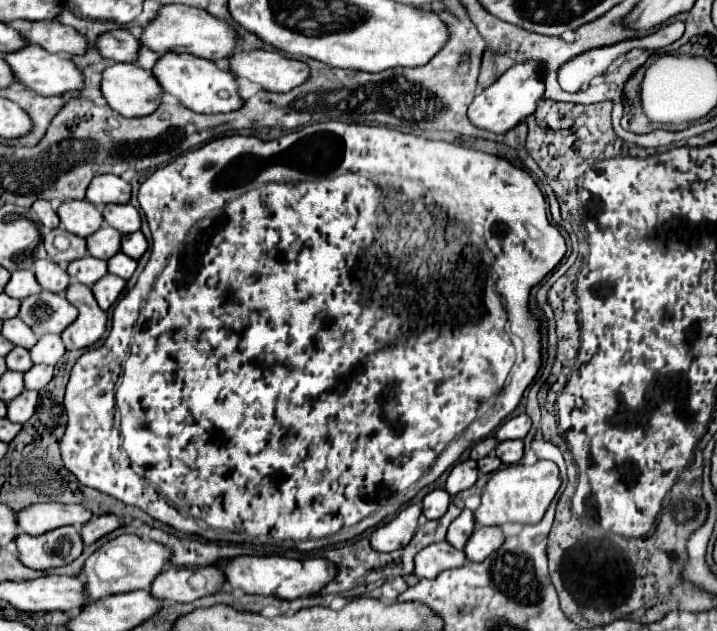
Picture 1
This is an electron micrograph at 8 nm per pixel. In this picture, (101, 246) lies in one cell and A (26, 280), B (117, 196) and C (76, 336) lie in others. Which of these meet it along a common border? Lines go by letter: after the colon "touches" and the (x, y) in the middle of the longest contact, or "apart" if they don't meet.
A: apart
B: apart
C: apart

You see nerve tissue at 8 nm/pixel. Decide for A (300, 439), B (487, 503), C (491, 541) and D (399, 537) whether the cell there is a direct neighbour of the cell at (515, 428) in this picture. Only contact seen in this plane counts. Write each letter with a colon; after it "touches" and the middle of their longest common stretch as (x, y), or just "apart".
A: touches (498, 426)
B: apart
C: apart
D: apart

